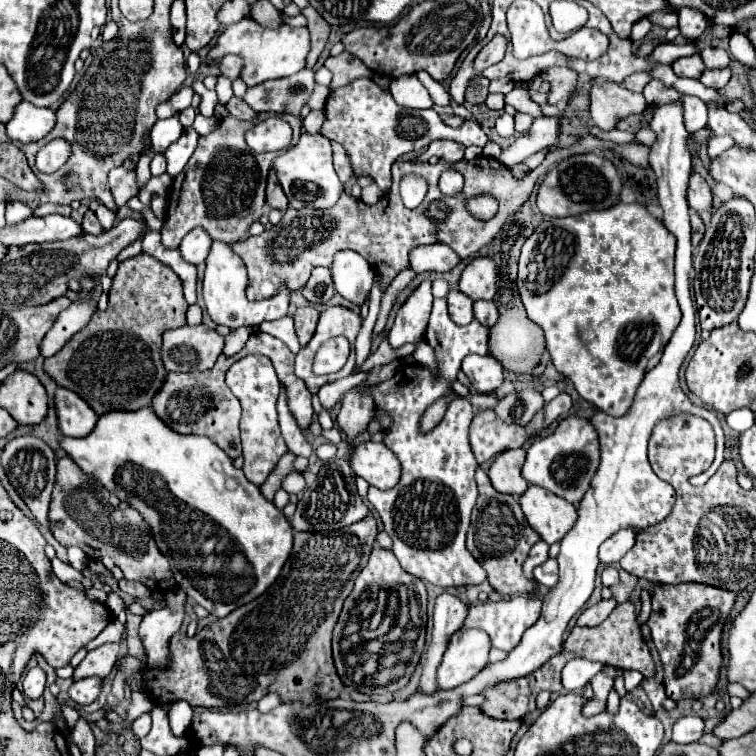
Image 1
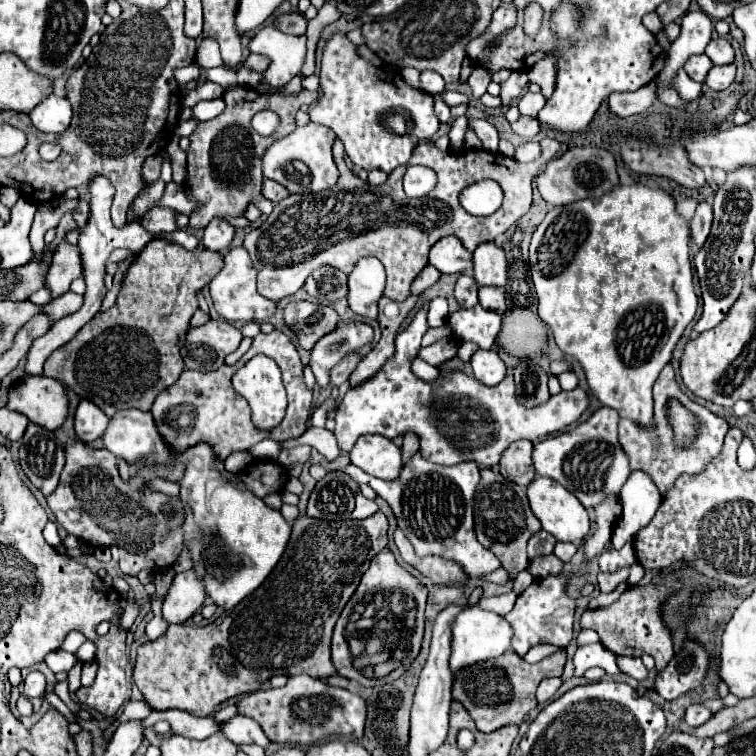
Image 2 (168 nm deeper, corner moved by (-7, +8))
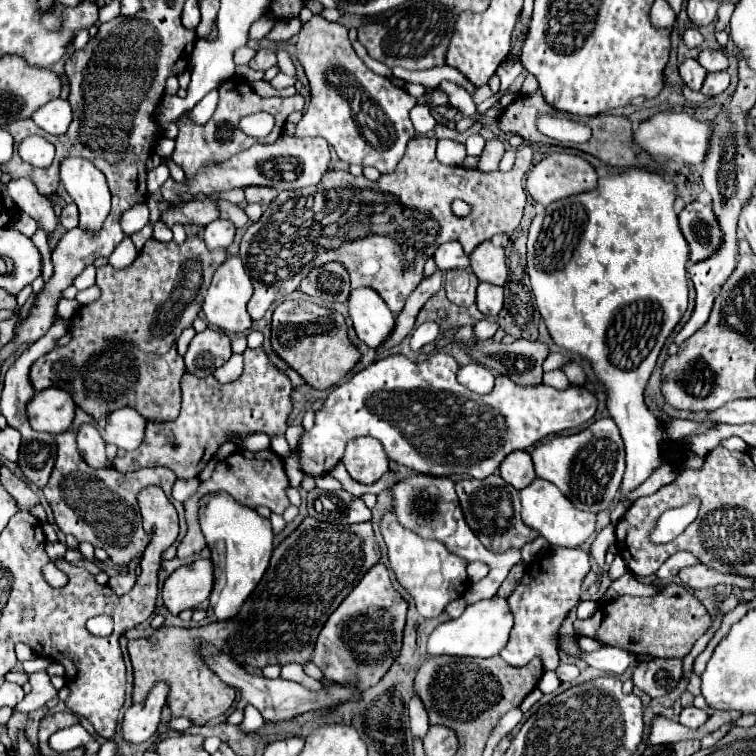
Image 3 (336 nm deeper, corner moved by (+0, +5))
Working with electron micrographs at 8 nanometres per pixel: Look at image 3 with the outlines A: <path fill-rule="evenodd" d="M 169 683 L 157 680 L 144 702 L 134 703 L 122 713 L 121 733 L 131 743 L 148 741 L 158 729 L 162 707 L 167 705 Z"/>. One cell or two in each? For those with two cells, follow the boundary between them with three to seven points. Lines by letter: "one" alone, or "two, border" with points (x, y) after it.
A: one

